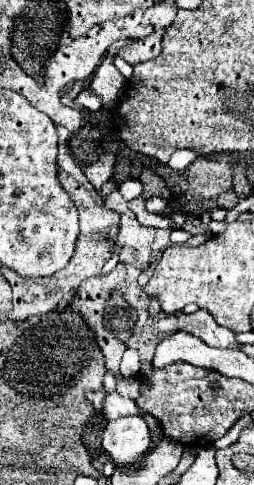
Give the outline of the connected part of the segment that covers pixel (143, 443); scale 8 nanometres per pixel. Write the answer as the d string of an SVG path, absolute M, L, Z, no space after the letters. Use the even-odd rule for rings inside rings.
M129 415L109 421L103 431L103 451L119 467L133 467L149 453L151 433L143 417Z

